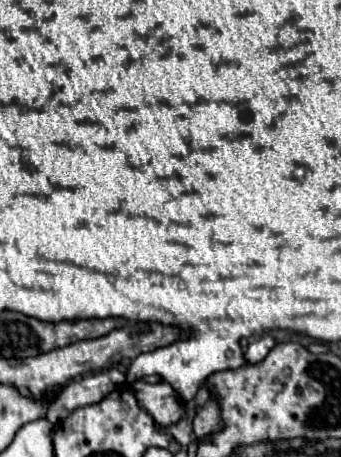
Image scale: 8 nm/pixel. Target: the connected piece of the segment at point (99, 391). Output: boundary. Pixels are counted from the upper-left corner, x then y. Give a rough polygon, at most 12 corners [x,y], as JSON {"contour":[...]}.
{"contour":[[117,368],[73,380],[51,402],[57,425],[75,408],[99,402],[125,382]]}

